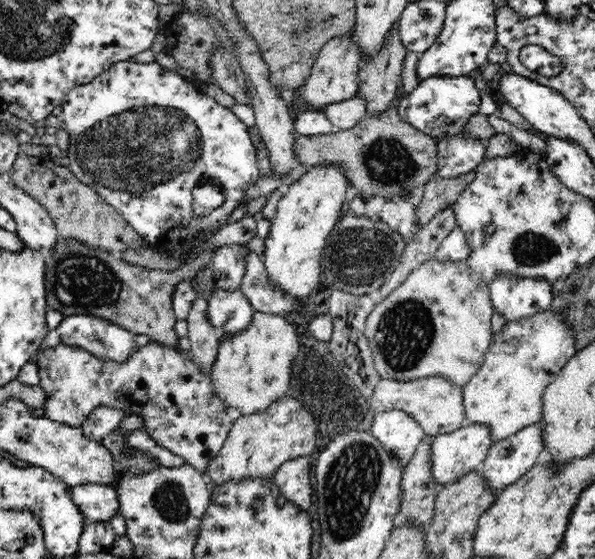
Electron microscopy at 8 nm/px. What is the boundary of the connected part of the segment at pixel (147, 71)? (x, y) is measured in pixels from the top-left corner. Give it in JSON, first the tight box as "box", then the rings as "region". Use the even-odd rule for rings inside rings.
{"box":[60,59,259,264],"region":[[[130,59],[116,62],[112,64],[107,72],[101,73],[97,78],[94,78],[87,84],[79,84],[72,88],[62,100],[60,104],[63,112],[61,114],[62,127],[69,133],[69,147],[68,151],[64,152],[65,167],[69,172],[81,181],[81,183],[93,188],[93,191],[101,195],[105,202],[114,210],[121,213],[121,218],[129,223],[133,230],[137,231],[139,238],[139,246],[149,247],[151,250],[159,253],[171,253],[171,256],[179,256],[183,264],[195,259],[199,254],[198,248],[207,243],[217,231],[220,230],[224,224],[229,224],[229,215],[235,208],[241,208],[241,204],[245,204],[246,190],[249,186],[257,184],[259,176],[259,169],[257,168],[257,158],[255,157],[255,147],[249,139],[249,127],[231,111],[223,105],[220,105],[215,99],[199,87],[193,79],[185,79],[177,72],[166,69],[159,65],[157,61],[149,63],[139,63],[131,61]],[[201,178],[214,178],[223,187],[225,200],[222,206],[215,208],[209,212],[207,216],[195,216],[195,208],[193,208],[193,188]]]}

